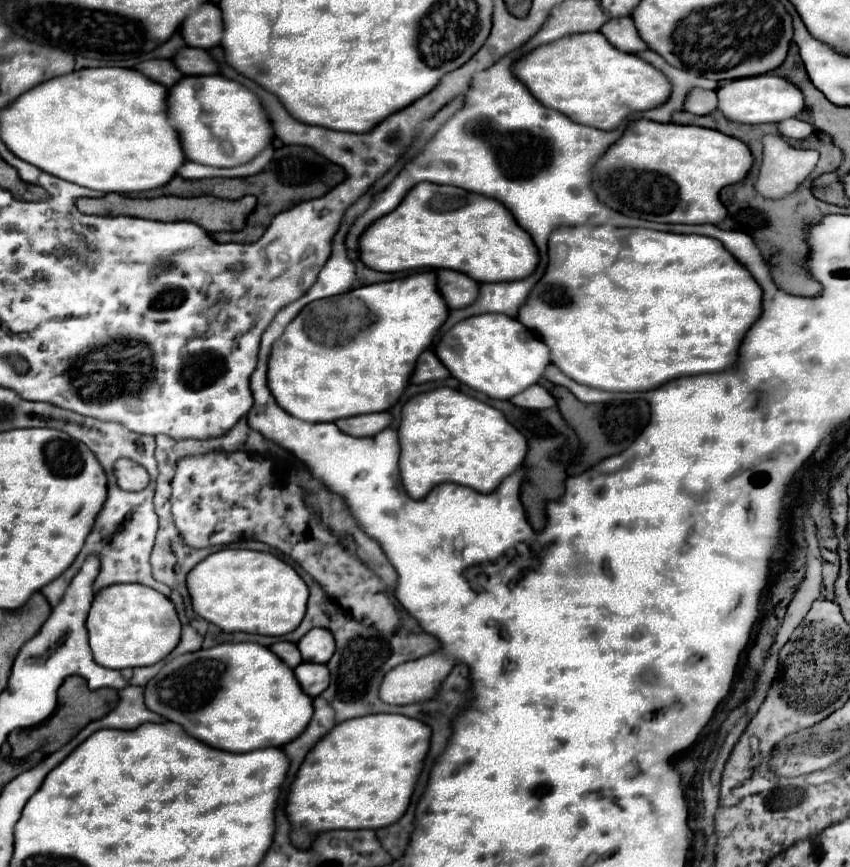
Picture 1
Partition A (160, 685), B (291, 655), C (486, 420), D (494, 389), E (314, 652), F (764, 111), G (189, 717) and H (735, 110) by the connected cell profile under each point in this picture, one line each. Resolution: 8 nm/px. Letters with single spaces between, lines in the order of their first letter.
A G
B
C
D
E
F H

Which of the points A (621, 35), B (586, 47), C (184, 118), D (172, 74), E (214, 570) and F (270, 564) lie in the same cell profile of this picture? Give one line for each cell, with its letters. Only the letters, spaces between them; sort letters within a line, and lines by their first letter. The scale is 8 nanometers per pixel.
A
B
C
D
E F

